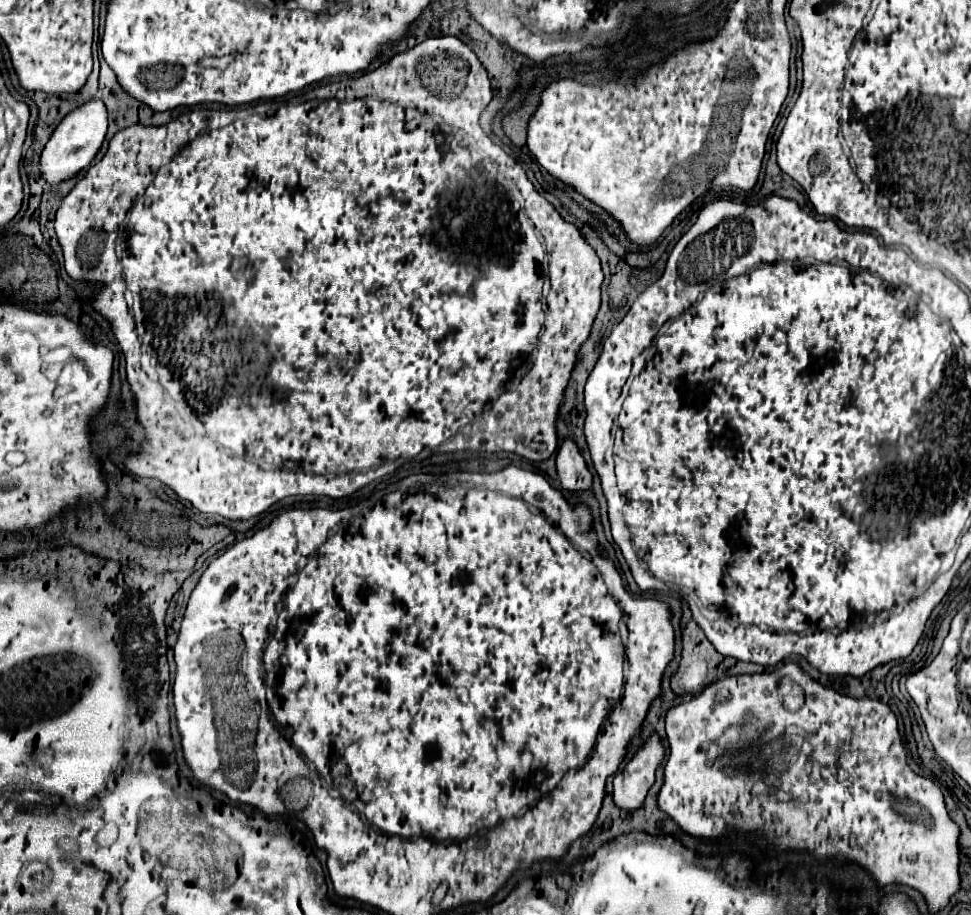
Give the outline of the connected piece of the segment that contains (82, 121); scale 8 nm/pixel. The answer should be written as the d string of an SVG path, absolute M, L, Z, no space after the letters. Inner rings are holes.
M97 95L83 105L75 107L65 119L57 125L51 139L47 141L43 153L41 153L41 175L47 183L57 185L63 179L73 177L77 171L89 167L89 163L95 159L97 151L101 149L107 133L107 107L103 99Z

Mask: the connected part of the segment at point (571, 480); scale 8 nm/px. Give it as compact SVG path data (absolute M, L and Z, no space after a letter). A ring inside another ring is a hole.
M565 437L561 441L555 463L557 463L557 475L563 489L589 489L591 487L591 473L571 437Z

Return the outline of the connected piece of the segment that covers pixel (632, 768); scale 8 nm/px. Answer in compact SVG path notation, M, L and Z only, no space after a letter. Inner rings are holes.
M657 735L649 737L645 747L625 765L613 781L613 801L619 809L635 811L641 807L649 787L655 781L655 771L661 765L665 749L661 747Z

